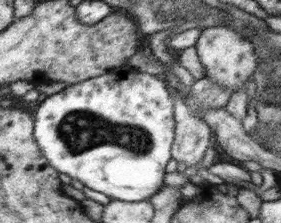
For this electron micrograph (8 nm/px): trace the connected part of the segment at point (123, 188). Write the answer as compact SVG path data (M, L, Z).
M116 71L68 85L40 101L35 137L50 165L111 200L144 201L164 187L174 139L172 97L163 76Z

